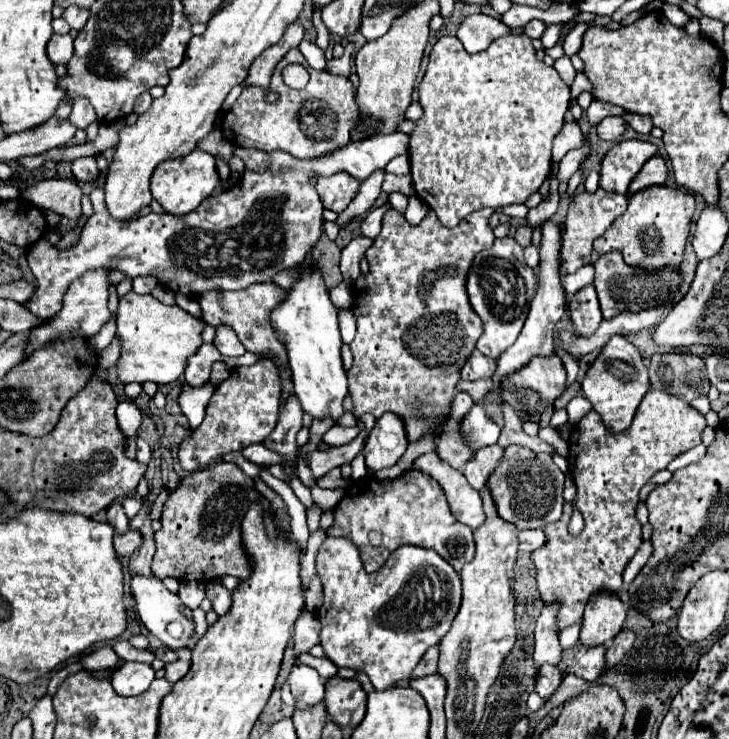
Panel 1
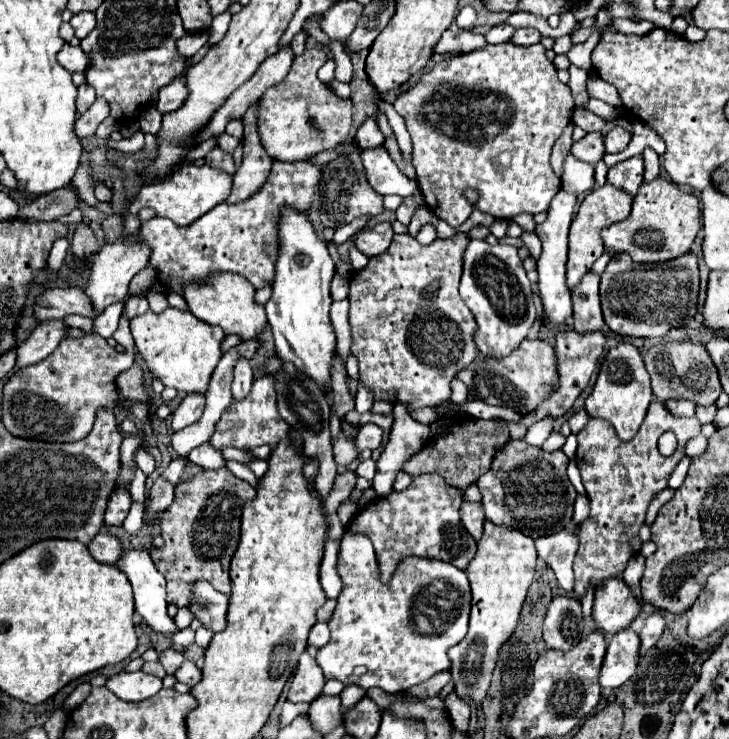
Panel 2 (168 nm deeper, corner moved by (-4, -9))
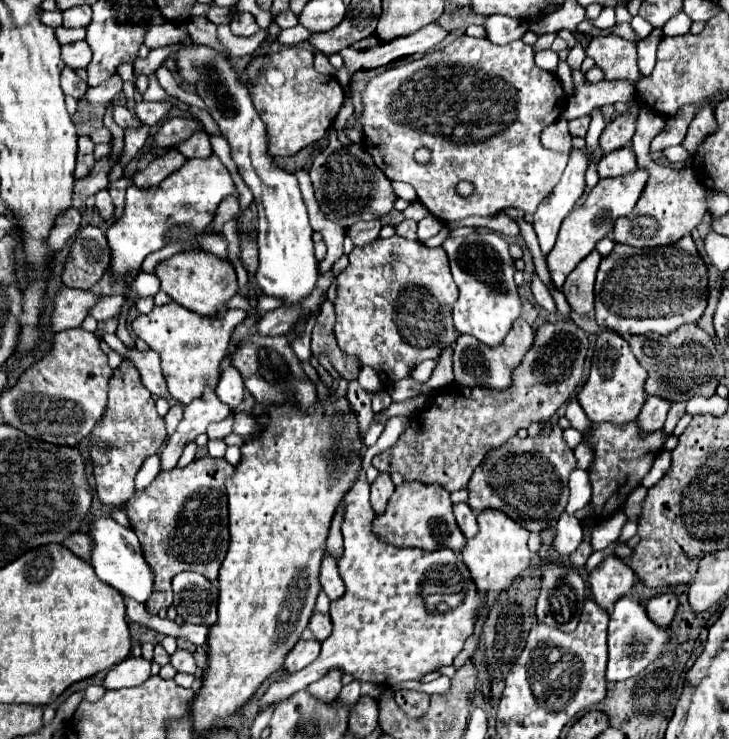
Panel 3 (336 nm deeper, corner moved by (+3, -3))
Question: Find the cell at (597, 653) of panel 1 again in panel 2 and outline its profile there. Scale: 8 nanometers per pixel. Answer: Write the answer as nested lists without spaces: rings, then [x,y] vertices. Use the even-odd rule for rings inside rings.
[[[632,630],[618,632],[610,640],[610,648],[604,656],[604,666],[600,668],[598,676],[602,688],[618,688],[634,674],[638,662],[638,646],[640,640]]]

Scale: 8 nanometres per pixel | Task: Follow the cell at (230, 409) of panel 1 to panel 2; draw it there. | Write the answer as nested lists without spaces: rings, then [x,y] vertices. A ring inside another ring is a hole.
[[[274,376],[256,378],[252,382],[250,394],[244,400],[234,400],[226,408],[224,416],[216,424],[216,432],[212,434],[210,444],[216,450],[224,450],[226,446],[246,450],[246,448],[258,448],[262,444],[270,444],[274,448],[280,440],[284,440],[288,434],[288,424],[284,424],[284,420],[280,420],[280,414],[276,408],[276,388],[274,386],[276,386]]]

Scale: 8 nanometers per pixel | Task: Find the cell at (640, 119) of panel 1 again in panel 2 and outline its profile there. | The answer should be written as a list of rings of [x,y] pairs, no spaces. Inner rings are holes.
[[[645,148],[643,151],[643,159],[644,159],[644,182],[648,184],[648,182],[652,182],[654,178],[658,178],[660,172],[660,163],[659,163],[659,155],[654,152],[651,148]]]

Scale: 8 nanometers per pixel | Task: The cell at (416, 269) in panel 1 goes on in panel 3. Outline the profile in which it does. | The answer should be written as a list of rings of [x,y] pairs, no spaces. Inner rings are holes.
[[[399,236],[387,240],[375,240],[367,246],[355,246],[349,254],[349,266],[337,276],[337,296],[335,306],[335,336],[343,352],[357,356],[361,366],[371,366],[379,370],[385,380],[401,380],[411,374],[411,370],[427,360],[437,358],[447,346],[455,344],[455,326],[451,320],[451,310],[457,300],[457,284],[451,278],[449,262],[445,250],[425,248],[419,242],[411,242]]]

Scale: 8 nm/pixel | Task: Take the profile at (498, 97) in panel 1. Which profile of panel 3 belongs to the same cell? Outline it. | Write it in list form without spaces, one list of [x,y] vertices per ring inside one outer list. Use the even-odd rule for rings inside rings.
[[[461,36],[445,48],[385,70],[371,78],[363,92],[363,112],[359,122],[363,126],[365,152],[369,152],[377,168],[389,180],[411,184],[421,204],[443,222],[467,216],[495,216],[509,206],[535,214],[541,200],[547,198],[559,182],[569,154],[547,150],[539,142],[541,130],[561,116],[565,90],[551,72],[537,68],[533,58],[533,48],[523,40],[497,46],[487,38]],[[419,148],[431,152],[427,164],[415,160],[415,150]],[[463,180],[471,182],[475,188],[467,198],[457,192],[457,184]]]

